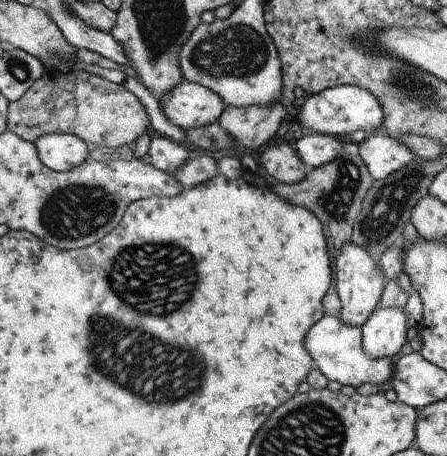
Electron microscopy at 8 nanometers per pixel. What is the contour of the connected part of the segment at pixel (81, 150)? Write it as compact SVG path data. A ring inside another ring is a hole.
M48 133L34 141L42 163L56 172L73 171L89 159L91 146L72 134Z

